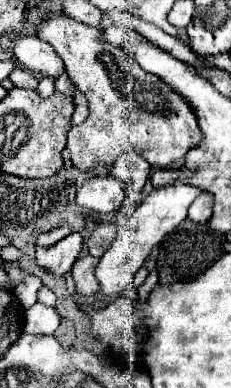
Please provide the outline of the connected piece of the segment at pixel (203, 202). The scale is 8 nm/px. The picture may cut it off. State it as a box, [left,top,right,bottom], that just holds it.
[189,193,213,223]

